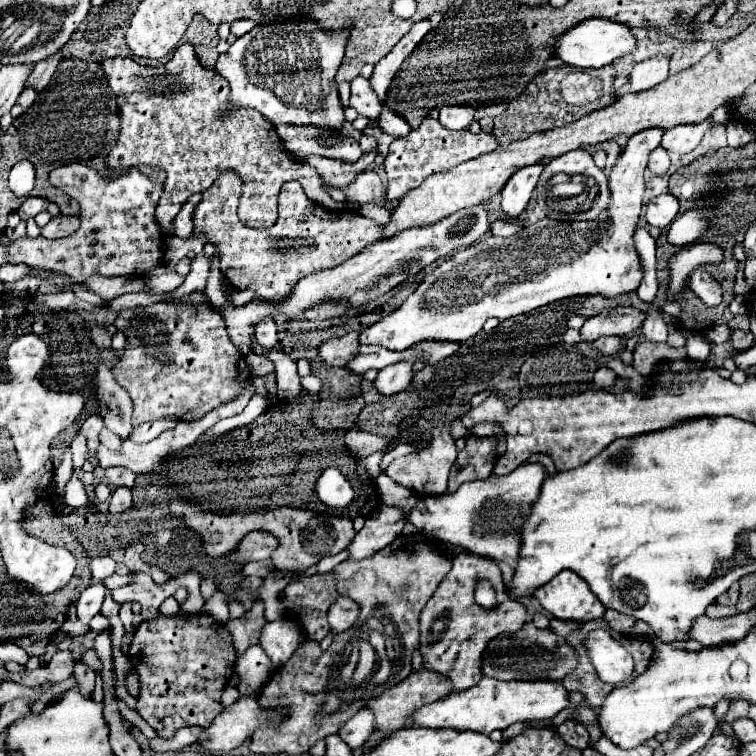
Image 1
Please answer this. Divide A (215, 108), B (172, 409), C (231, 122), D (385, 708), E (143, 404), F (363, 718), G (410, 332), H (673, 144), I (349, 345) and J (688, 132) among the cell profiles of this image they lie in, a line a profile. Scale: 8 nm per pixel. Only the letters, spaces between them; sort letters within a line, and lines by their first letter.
A C
B E
D
F
G
H J
I

